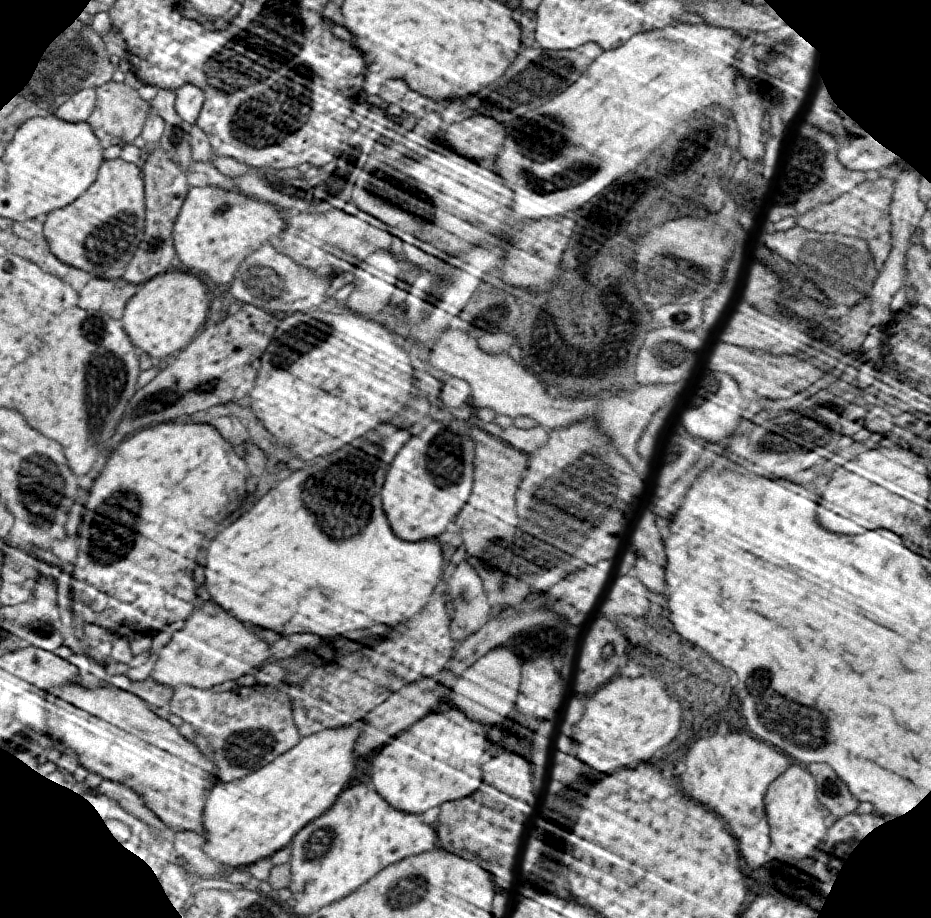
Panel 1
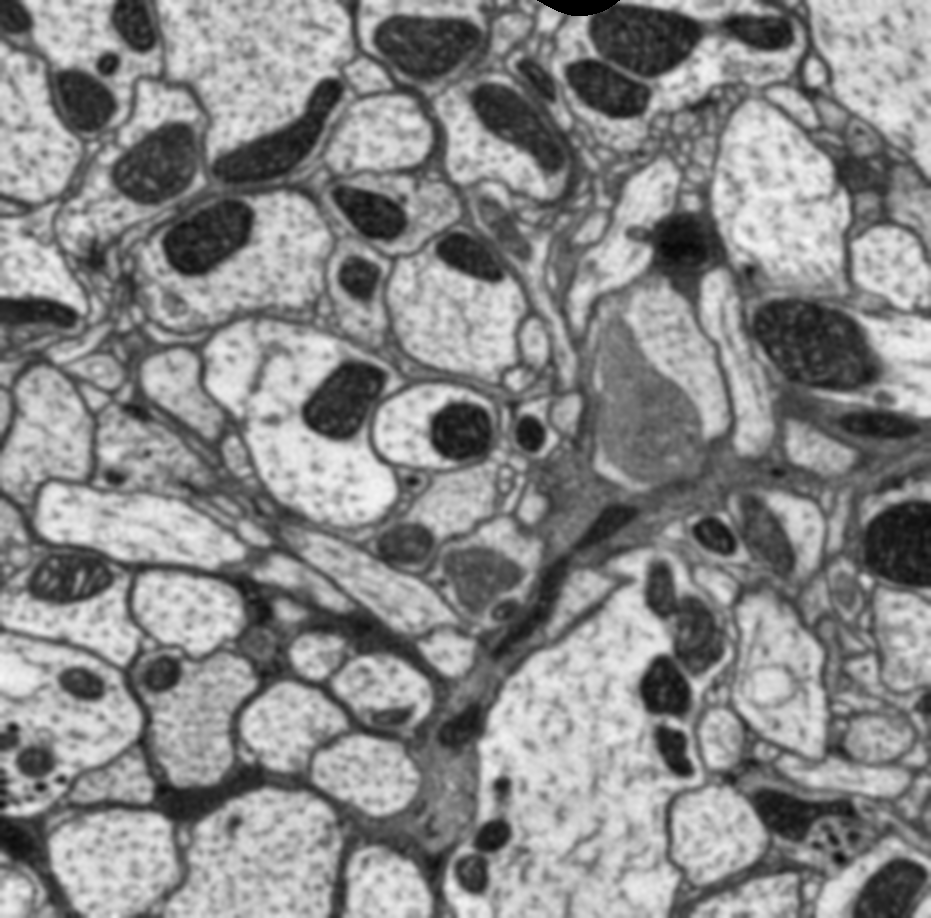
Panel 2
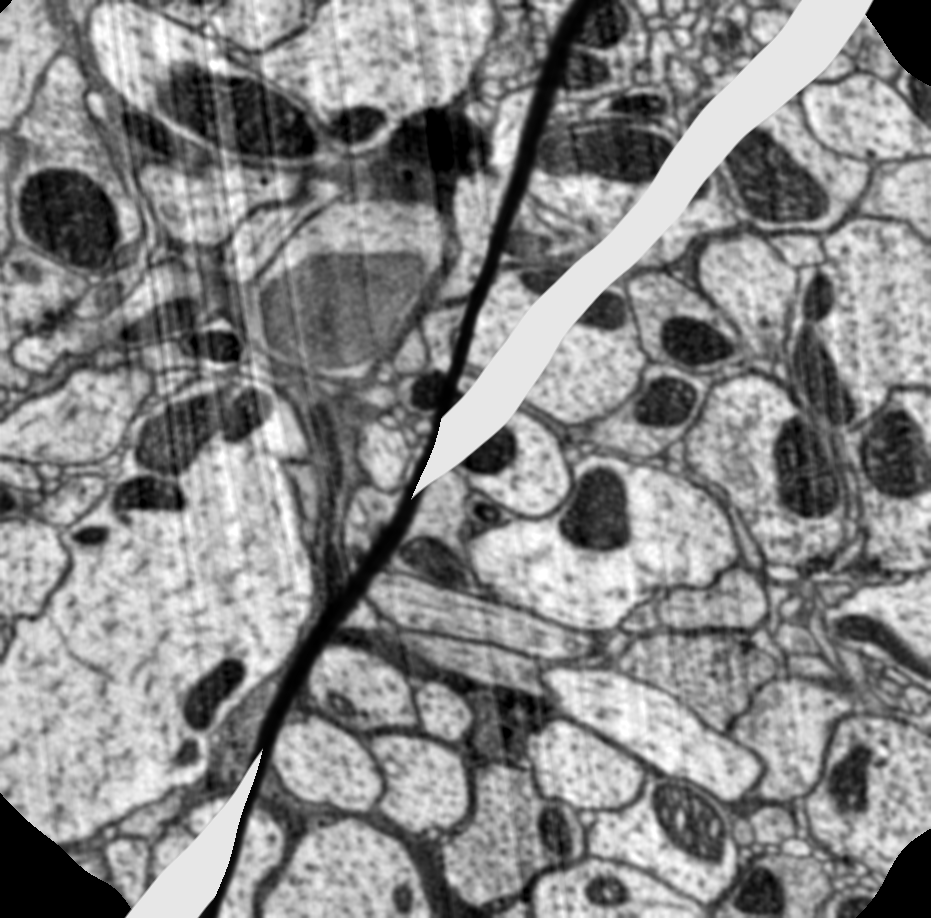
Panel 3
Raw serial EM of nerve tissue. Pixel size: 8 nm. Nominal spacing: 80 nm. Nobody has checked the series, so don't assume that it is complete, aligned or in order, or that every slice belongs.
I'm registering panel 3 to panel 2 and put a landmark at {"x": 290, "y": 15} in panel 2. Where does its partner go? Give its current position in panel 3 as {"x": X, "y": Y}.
{"x": 903, "y": 255}

